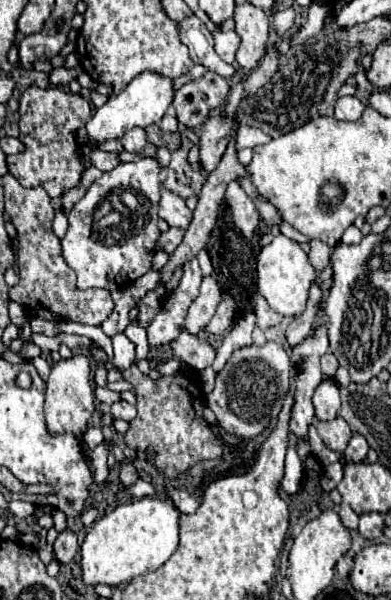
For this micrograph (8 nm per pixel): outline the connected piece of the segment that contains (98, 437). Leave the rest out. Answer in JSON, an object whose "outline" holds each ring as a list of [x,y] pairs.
{"outline":[[[88,428],[86,432],[84,432],[84,442],[86,442],[86,446],[88,446],[88,450],[92,452],[98,444],[102,444],[104,442],[104,436],[102,436],[102,432],[100,432],[100,428]]]}

